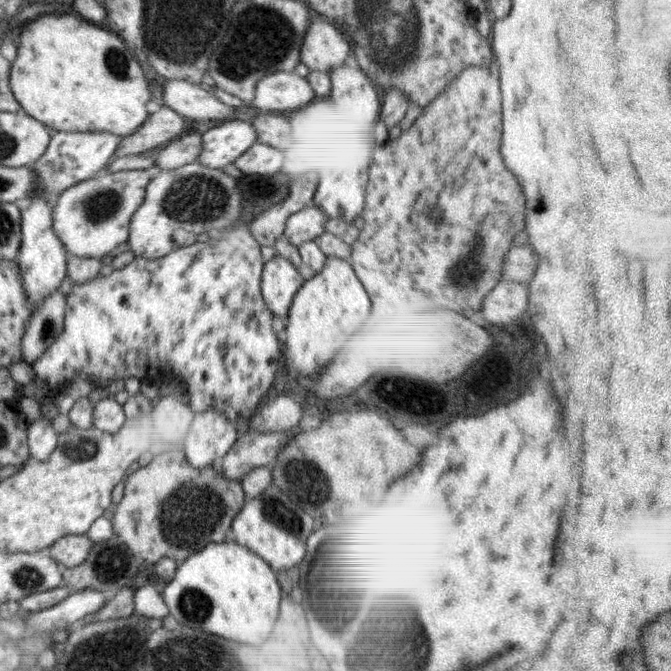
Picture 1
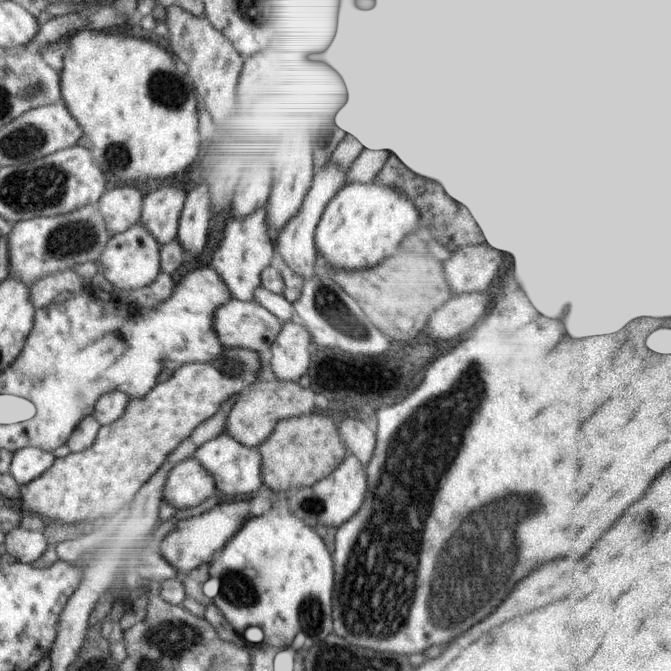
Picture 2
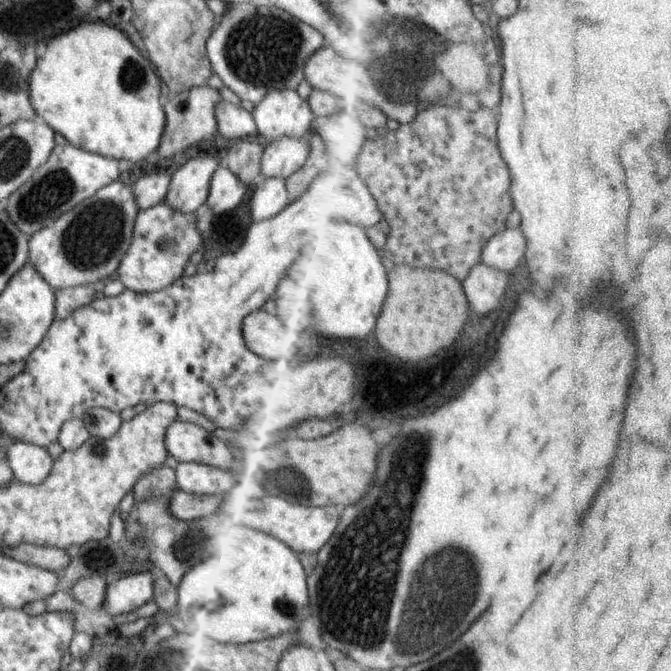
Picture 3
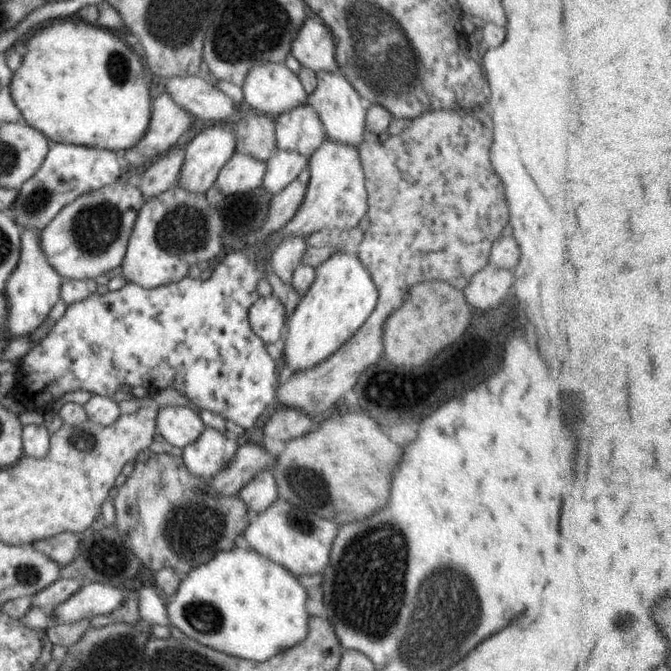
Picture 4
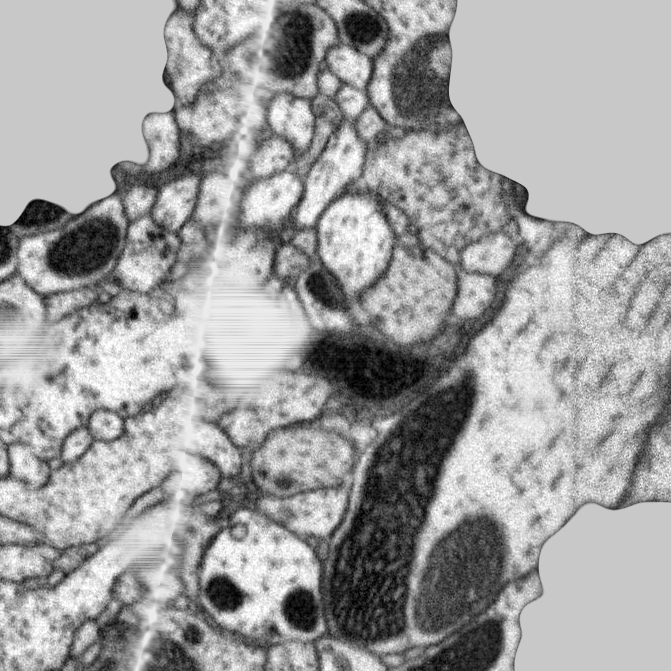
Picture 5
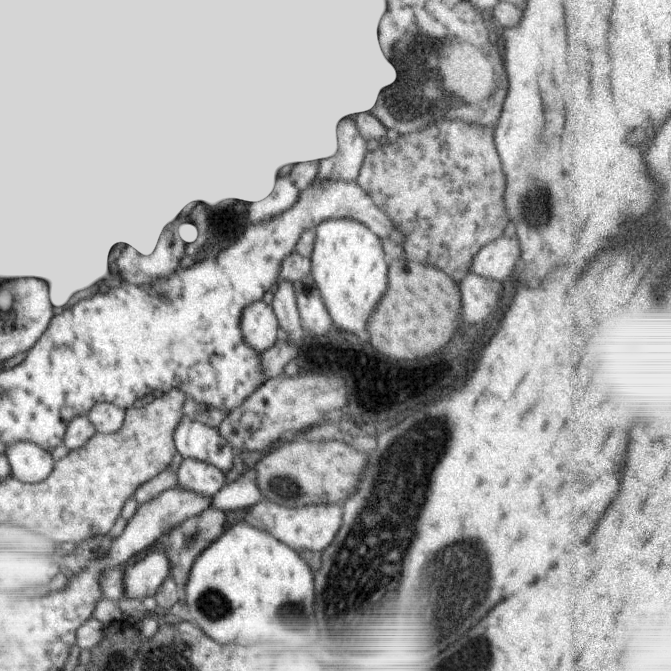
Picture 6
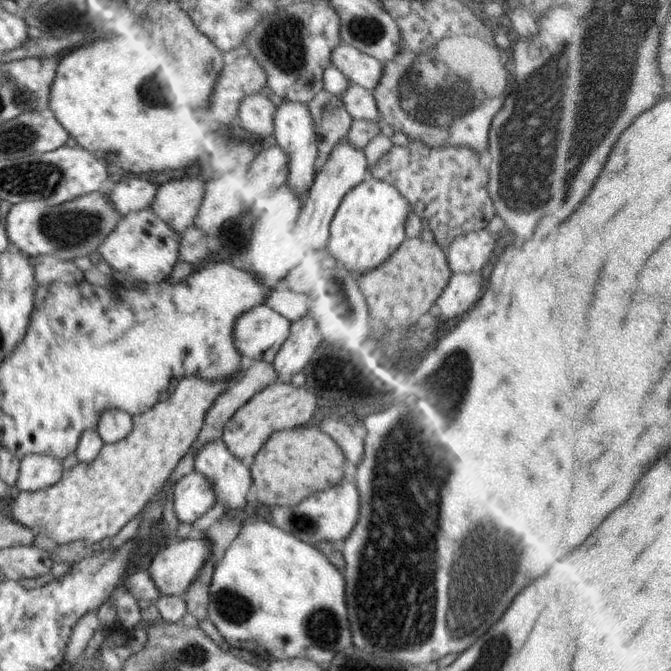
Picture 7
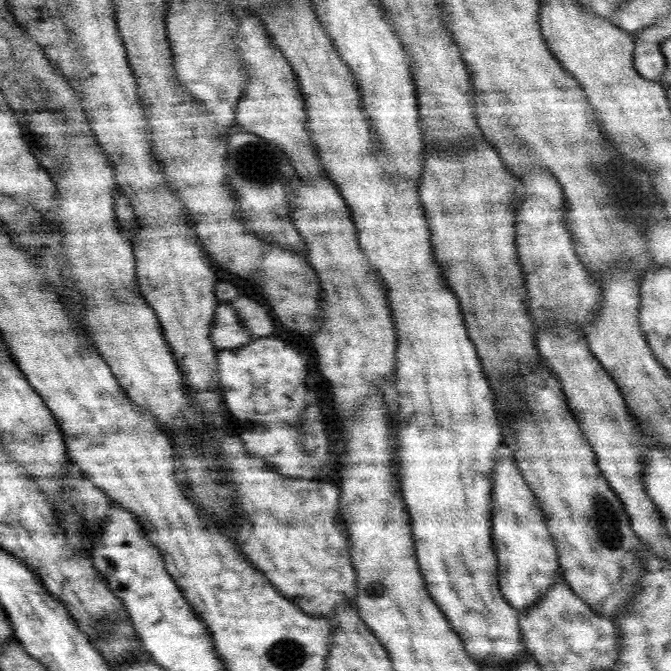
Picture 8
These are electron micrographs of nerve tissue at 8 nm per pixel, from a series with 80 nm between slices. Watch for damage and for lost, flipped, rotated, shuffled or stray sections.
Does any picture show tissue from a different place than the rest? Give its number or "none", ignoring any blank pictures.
8

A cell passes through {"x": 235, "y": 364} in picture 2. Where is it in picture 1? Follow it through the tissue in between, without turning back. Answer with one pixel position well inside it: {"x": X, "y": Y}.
{"x": 31, "y": 512}

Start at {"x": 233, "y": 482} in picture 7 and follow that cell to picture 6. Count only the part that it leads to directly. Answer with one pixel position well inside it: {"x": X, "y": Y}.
{"x": 195, "y": 440}

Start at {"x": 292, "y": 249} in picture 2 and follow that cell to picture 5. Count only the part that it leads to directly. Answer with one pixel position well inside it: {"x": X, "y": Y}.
{"x": 343, "y": 161}

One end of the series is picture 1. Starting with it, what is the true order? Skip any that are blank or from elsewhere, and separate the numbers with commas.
1, 4, 3, 6, 5, 7, 2

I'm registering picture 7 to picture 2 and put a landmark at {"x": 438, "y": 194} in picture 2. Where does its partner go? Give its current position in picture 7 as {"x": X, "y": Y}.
{"x": 443, "y": 180}

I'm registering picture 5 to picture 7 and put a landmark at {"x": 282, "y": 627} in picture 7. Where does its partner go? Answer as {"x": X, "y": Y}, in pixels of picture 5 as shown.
{"x": 272, "y": 609}

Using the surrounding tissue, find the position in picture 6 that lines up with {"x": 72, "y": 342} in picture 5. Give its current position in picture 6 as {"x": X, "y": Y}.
{"x": 74, "y": 334}

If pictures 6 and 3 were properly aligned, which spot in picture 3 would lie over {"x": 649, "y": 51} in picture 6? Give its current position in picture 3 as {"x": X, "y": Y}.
{"x": 650, "y": 44}

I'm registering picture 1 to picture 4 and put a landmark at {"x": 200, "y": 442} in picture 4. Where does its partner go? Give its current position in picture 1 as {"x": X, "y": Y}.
{"x": 199, "y": 436}

